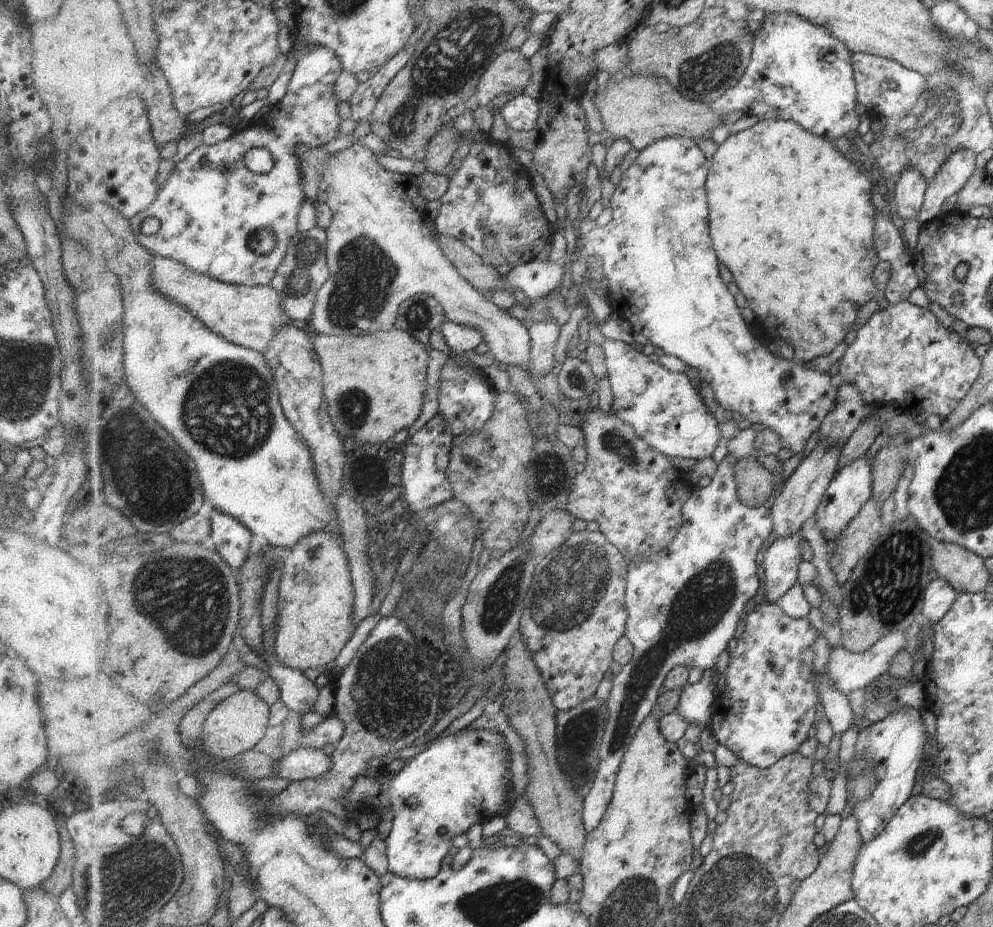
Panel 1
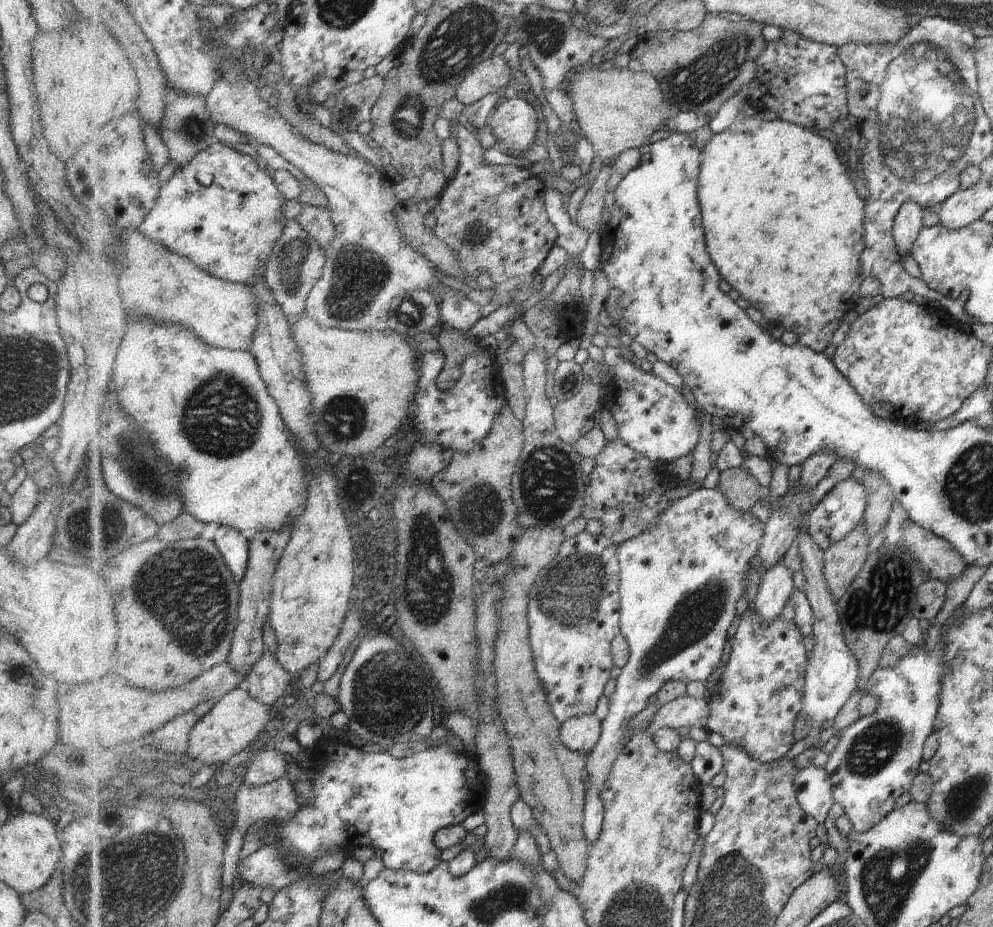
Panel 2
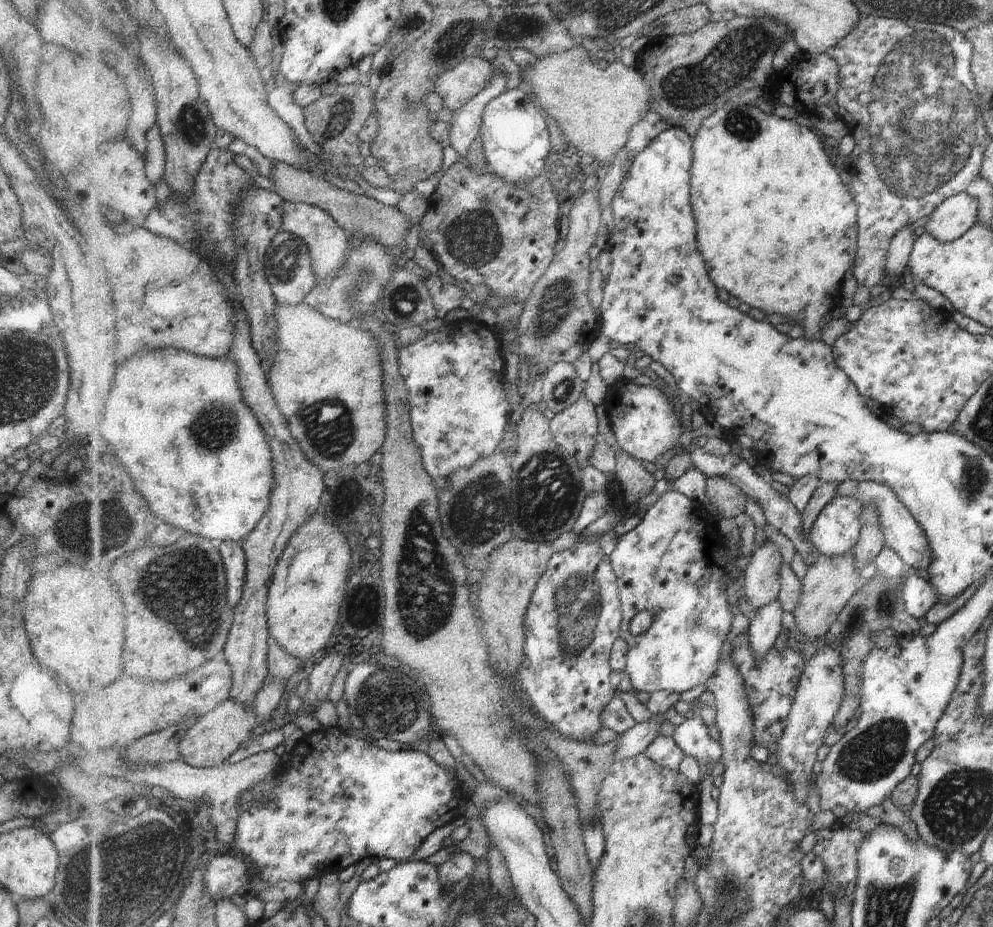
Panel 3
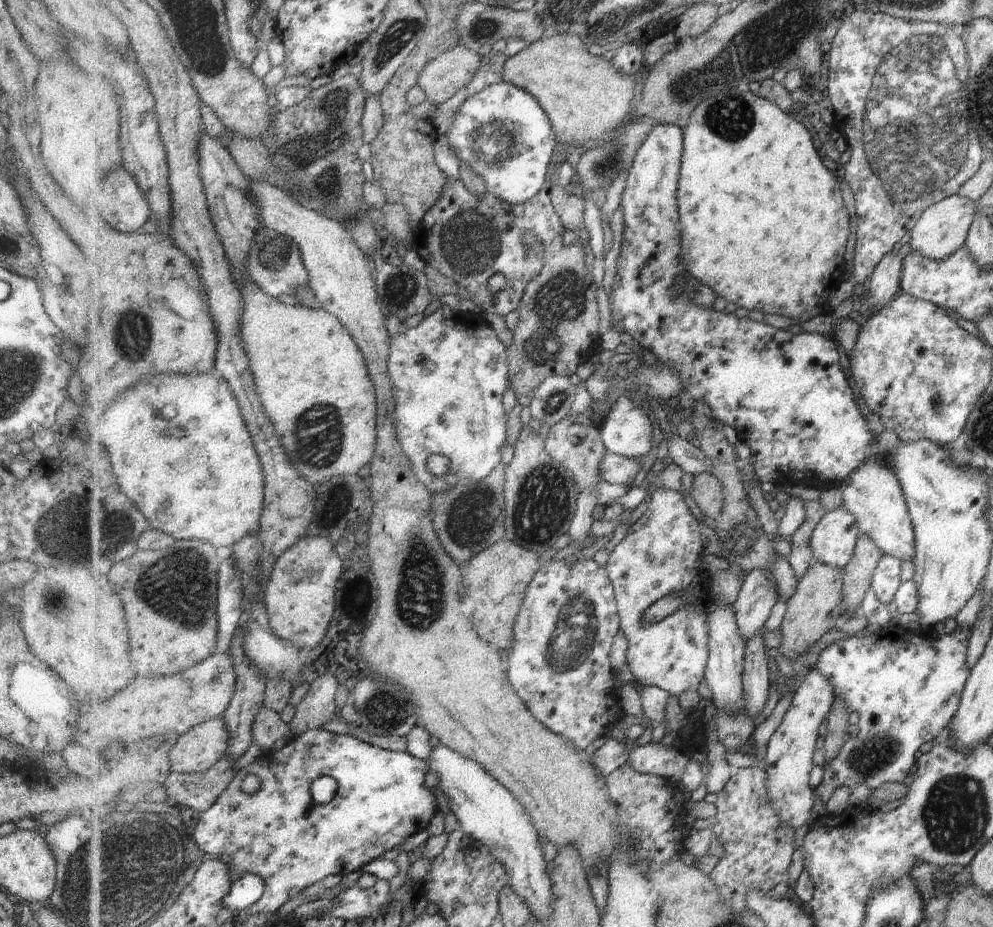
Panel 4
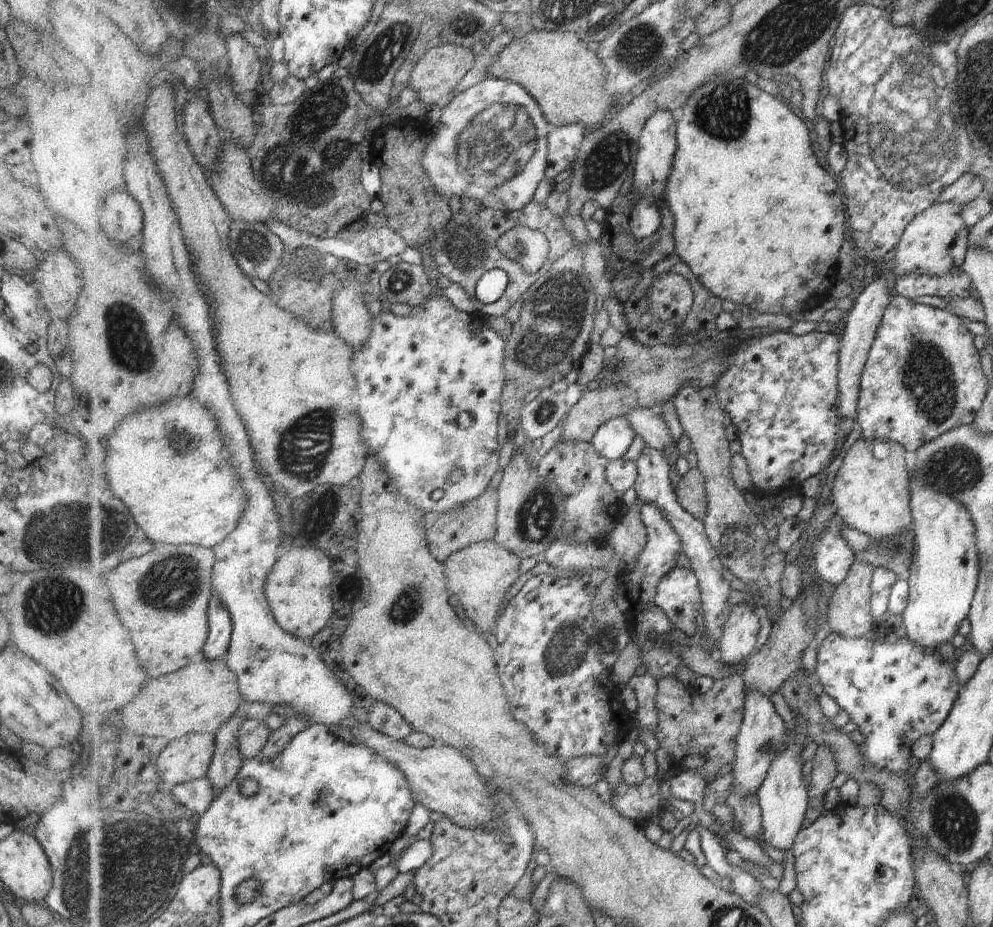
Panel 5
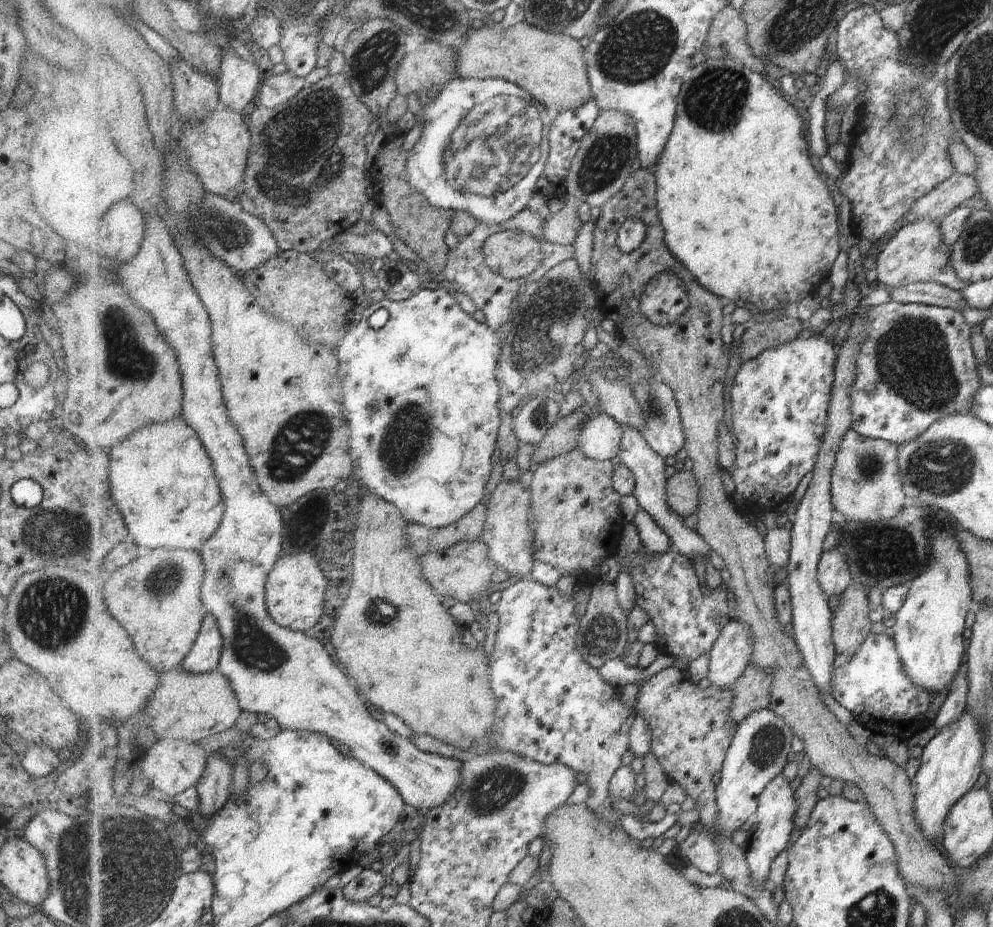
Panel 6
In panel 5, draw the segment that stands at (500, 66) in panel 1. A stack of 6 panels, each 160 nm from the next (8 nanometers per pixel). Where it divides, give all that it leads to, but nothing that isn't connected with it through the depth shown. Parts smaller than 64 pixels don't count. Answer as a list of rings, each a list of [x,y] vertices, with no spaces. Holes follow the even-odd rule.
[[[442,43],[430,49],[411,70],[409,88],[415,90],[418,99],[429,107],[431,105],[443,105],[455,92],[457,84],[475,67],[476,49],[464,48],[463,46]]]

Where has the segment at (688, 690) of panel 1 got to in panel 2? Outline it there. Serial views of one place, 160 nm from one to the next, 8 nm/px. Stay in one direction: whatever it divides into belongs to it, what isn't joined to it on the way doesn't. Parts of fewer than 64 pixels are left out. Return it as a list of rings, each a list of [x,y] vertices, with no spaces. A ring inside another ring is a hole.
[[[684,697],[668,702],[661,706],[653,719],[647,733],[653,735],[662,728],[685,728],[685,726],[698,726],[706,729],[710,717],[710,703],[706,697]]]

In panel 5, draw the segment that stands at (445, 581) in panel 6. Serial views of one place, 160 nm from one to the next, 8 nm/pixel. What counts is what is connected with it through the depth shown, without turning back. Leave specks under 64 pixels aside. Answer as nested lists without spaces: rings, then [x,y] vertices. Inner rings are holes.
[[[493,540],[477,542],[459,550],[452,557],[445,560],[445,574],[448,575],[449,592],[459,599],[463,609],[467,612],[469,620],[474,622],[479,632],[495,636],[496,625],[501,617],[499,612],[505,604],[509,588],[519,580],[521,558],[513,551],[499,546]]]

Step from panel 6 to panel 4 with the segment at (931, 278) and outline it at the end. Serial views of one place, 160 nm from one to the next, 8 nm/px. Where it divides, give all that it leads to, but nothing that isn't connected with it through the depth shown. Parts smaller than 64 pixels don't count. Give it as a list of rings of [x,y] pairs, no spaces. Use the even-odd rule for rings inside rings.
[[[950,195],[949,197],[937,202],[936,205],[929,206],[924,213],[921,214],[920,221],[913,226],[911,235],[907,243],[909,243],[911,252],[921,254],[923,258],[939,262],[943,258],[955,253],[964,245],[966,234],[973,220],[974,203],[959,195]]]

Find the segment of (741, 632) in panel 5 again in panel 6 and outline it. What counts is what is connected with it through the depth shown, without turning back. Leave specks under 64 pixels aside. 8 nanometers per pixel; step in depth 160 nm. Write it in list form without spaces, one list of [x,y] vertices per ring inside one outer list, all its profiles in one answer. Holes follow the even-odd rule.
[[[732,618],[710,652],[709,681],[719,690],[733,688],[753,663],[751,628]]]

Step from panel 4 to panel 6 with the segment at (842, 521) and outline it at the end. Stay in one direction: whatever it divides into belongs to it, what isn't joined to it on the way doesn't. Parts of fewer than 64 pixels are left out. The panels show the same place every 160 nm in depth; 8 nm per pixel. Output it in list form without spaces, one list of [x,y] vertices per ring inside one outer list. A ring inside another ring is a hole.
[[[836,548],[824,552],[818,567],[817,580],[828,597],[843,595],[852,584],[852,574],[846,554]]]

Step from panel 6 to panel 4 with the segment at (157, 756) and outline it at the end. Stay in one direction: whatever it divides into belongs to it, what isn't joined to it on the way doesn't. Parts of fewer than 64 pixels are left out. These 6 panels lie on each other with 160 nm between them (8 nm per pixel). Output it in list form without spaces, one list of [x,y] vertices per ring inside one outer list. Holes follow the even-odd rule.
[[[222,718],[201,724],[180,736],[169,754],[171,769],[201,773],[213,769],[228,754],[229,730]]]

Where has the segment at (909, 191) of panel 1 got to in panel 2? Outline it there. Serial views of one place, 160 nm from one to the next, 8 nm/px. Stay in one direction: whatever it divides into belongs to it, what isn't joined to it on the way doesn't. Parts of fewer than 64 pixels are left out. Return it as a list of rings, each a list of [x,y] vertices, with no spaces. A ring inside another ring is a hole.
[[[905,201],[899,208],[895,224],[892,226],[892,237],[895,239],[897,250],[903,255],[910,250],[917,233],[921,230],[923,215],[924,209],[913,201]]]

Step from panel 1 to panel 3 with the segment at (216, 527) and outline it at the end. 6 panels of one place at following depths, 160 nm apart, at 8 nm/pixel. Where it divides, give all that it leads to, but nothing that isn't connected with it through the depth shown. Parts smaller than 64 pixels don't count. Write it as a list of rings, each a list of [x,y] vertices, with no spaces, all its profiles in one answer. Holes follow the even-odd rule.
[[[217,540],[217,548],[221,550],[221,556],[225,558],[225,568],[227,568],[229,579],[229,602],[235,608],[242,599],[246,585],[246,552],[240,543],[233,541]]]

